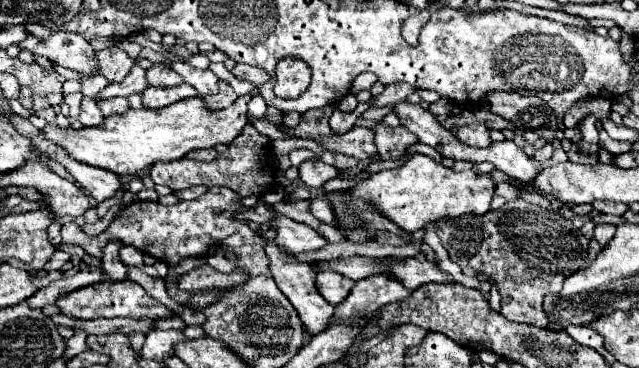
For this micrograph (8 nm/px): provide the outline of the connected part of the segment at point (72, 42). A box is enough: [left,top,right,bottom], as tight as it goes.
[17,31,95,75]

